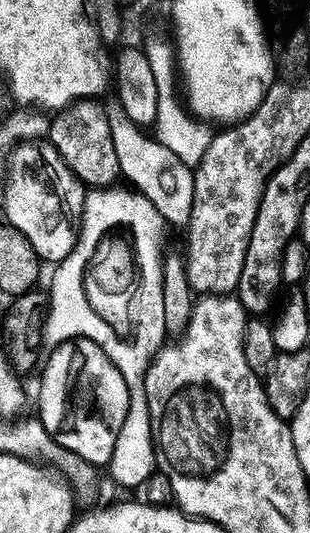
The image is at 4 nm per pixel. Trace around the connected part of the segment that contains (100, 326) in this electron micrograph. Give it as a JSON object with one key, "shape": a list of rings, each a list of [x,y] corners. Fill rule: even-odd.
{"shape":[[[90,188],[86,190],[86,199],[82,205],[82,224],[78,232],[78,239],[68,252],[68,256],[63,262],[57,263],[53,267],[54,279],[50,282],[48,289],[48,309],[41,323],[42,342],[47,347],[53,348],[61,342],[67,342],[69,338],[87,338],[92,340],[116,364],[120,376],[124,376],[124,384],[130,382],[146,382],[146,373],[154,360],[155,354],[162,349],[167,341],[168,335],[164,328],[164,288],[162,279],[164,277],[164,261],[162,262],[162,237],[168,231],[168,225],[162,218],[160,212],[149,202],[149,200],[134,188],[128,190],[118,190],[119,188]],[[130,206],[140,206],[140,222],[130,222]],[[120,226],[126,228],[126,234],[132,240],[128,246],[128,240],[118,240],[118,238],[100,238],[106,234],[106,230]],[[110,242],[122,242],[128,258],[130,258],[130,278],[124,286],[124,272],[118,272],[116,268],[110,270],[108,282],[98,280],[98,268],[102,262],[96,258],[106,258],[106,256],[94,256],[94,254],[106,254],[110,248]]]}

